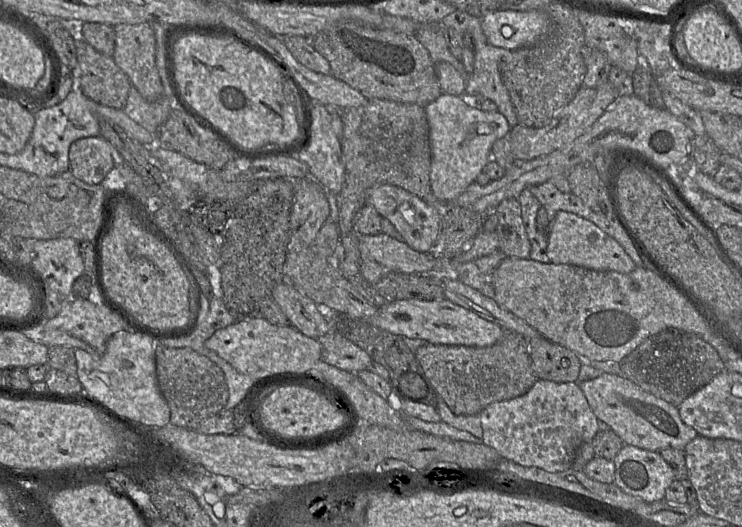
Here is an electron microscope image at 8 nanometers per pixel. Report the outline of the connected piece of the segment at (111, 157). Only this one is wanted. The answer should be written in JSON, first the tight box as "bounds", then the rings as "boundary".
{"bounds":[69,136,117,184],"boundary":[[[102,136],[84,137],[70,146],[69,170],[87,184],[113,179],[117,164],[113,146]]]}

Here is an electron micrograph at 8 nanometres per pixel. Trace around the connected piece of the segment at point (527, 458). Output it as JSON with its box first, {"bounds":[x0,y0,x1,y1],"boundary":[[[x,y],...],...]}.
{"bounds":[478,379,599,472],"boundary":[[[538,379],[525,394],[491,403],[478,415],[483,428],[483,444],[494,448],[503,458],[548,472],[569,469],[577,449],[591,442],[599,431],[598,419],[575,382]]]}

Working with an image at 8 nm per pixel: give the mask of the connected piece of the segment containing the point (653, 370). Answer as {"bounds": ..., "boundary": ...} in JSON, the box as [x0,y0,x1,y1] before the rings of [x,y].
{"bounds":[620,328,724,407],"boundary":[[[668,328],[651,336],[620,362],[620,376],[675,407],[724,370],[717,351],[700,336]]]}

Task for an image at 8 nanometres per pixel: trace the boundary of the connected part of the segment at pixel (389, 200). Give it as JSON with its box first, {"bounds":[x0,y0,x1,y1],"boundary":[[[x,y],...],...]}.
{"bounds":[366,185,443,253],"boundary":[[[374,185],[367,191],[366,203],[372,205],[377,212],[388,219],[400,233],[402,240],[417,252],[428,253],[435,244],[443,216],[443,209],[428,204],[424,199],[407,190],[391,185]]]}

